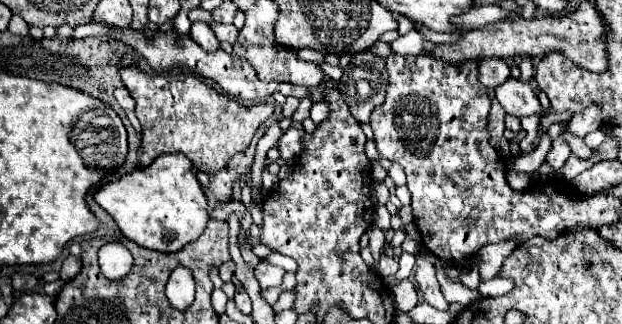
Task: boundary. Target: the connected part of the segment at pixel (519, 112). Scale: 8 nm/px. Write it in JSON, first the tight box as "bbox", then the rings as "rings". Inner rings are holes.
{"bbox":[495,79,543,119],"rings":[[[507,79],[503,85],[499,85],[495,89],[495,97],[503,105],[503,109],[517,119],[543,113],[535,91],[531,91],[529,85],[517,79]]]}

